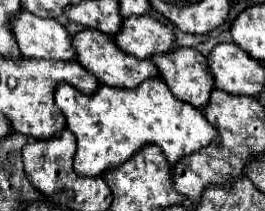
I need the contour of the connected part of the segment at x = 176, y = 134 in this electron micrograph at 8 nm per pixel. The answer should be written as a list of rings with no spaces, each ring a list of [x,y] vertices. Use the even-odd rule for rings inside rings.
[[[149,78],[143,80],[137,88],[113,88],[113,86],[97,86],[93,94],[83,94],[71,84],[61,84],[55,92],[55,104],[63,112],[67,120],[67,128],[77,138],[77,156],[75,156],[75,172],[81,176],[101,176],[105,170],[115,168],[129,160],[141,146],[145,144],[157,144],[163,148],[163,154],[167,156],[169,164],[175,164],[179,158],[207,146],[211,140],[215,140],[217,130],[205,120],[203,112],[193,108],[187,102],[177,100],[167,84],[161,78]]]

